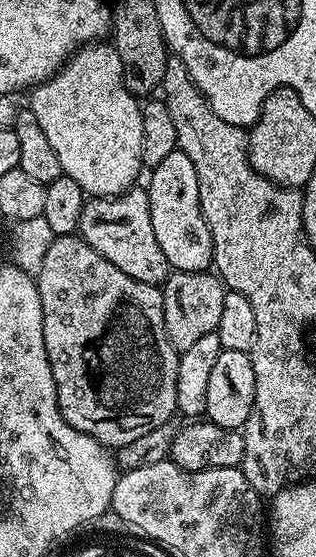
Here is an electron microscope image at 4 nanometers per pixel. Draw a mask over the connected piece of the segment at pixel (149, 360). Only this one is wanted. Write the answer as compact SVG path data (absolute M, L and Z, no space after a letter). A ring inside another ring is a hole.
M80 234L59 235L53 238L47 253L43 257L43 269L35 276L37 288L41 294L43 305L43 345L47 349L47 361L51 365L51 377L55 377L55 393L59 401L61 416L67 421L67 425L74 427L79 433L87 433L95 441L110 449L118 449L143 433L149 433L163 425L168 419L178 414L175 401L175 384L179 378L179 352L173 348L167 337L167 329L163 321L163 297L162 288L137 281L116 268L111 261L107 261L82 239Z

